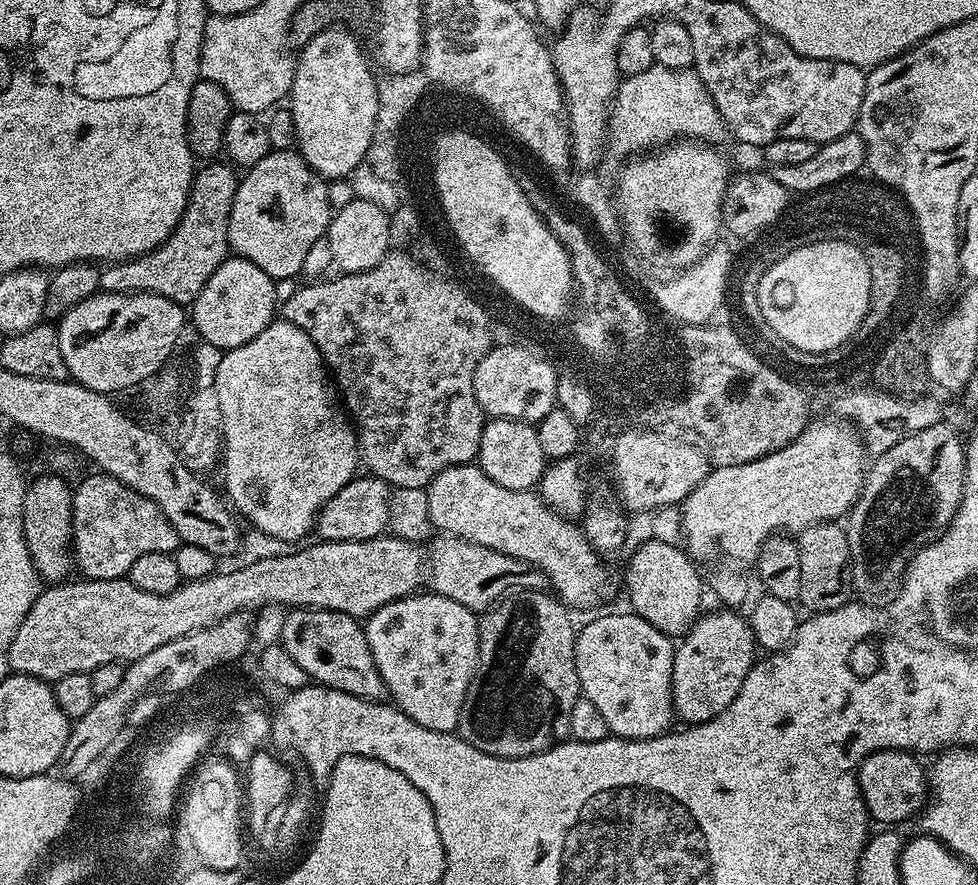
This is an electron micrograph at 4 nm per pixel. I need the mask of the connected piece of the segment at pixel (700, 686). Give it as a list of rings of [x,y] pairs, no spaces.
[[[736,610],[705,611],[692,623],[692,629],[679,641],[675,649],[676,666],[672,670],[672,707],[685,725],[713,720],[738,698],[742,682],[757,659],[758,645],[752,628]]]

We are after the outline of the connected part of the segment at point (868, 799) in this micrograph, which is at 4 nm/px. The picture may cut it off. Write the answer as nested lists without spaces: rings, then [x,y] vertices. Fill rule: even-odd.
[[[887,748],[870,754],[860,764],[860,796],[864,800],[867,815],[871,819],[873,816],[880,826],[900,826],[896,824],[910,819],[912,815],[915,817],[925,807],[930,780],[925,765],[923,768],[916,760],[919,759],[913,753]]]

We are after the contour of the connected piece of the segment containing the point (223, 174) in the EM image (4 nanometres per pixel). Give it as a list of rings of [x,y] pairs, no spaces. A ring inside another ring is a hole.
[[[208,162],[204,168],[195,173],[192,182],[192,192],[188,196],[188,205],[178,222],[176,229],[154,249],[141,256],[136,256],[132,260],[122,260],[112,262],[100,273],[100,287],[106,292],[149,292],[158,294],[162,298],[170,298],[175,304],[181,306],[191,305],[202,294],[202,286],[222,266],[222,262],[228,259],[230,249],[228,247],[228,223],[230,222],[230,210],[234,202],[236,185],[238,183],[237,173],[232,173],[226,165],[221,162]]]

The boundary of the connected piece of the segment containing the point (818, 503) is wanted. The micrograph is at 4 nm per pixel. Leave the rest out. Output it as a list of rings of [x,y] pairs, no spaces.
[[[843,418],[835,419],[836,420],[813,419],[804,427],[802,434],[798,434],[798,438],[794,438],[794,442],[790,442],[785,448],[778,450],[774,454],[766,454],[766,458],[758,458],[754,462],[746,462],[742,466],[713,467],[711,471],[709,471],[708,477],[684,499],[682,507],[680,508],[682,544],[688,555],[700,562],[703,562],[707,556],[720,555],[729,556],[732,560],[748,560],[748,562],[752,562],[759,556],[760,547],[762,547],[771,536],[784,533],[798,534],[804,528],[809,528],[812,524],[836,522],[841,518],[847,517],[848,513],[852,510],[853,504],[856,503],[856,499],[860,496],[860,488],[864,485],[866,475],[866,460],[864,464],[864,456],[866,457],[866,447],[865,442],[860,438],[859,431],[857,431],[849,421]]]

